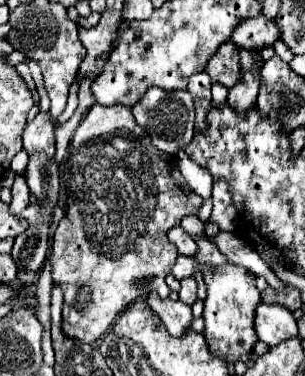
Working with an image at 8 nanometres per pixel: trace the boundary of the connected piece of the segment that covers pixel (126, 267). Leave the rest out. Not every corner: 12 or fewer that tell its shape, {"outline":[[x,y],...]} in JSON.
{"outline":[[124,104],[72,136],[52,238],[62,332],[94,344],[204,202]]}

